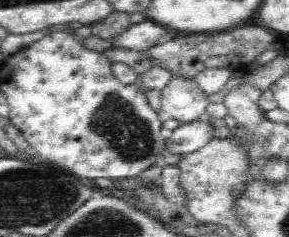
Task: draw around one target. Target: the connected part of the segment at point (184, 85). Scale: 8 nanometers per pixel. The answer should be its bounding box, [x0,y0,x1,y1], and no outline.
[160,76,209,124]

